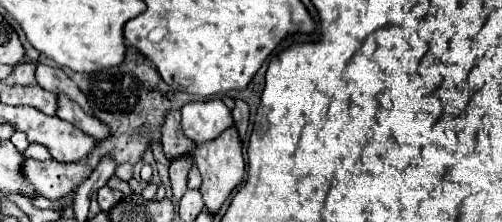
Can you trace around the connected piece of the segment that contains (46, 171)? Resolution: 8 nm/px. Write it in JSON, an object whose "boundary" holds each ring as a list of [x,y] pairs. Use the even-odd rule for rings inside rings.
{"boundary":[[[25,160],[25,176],[39,190],[39,196],[49,200],[61,200],[71,196],[79,184],[91,176],[91,166],[87,162],[61,164],[55,160]]]}

